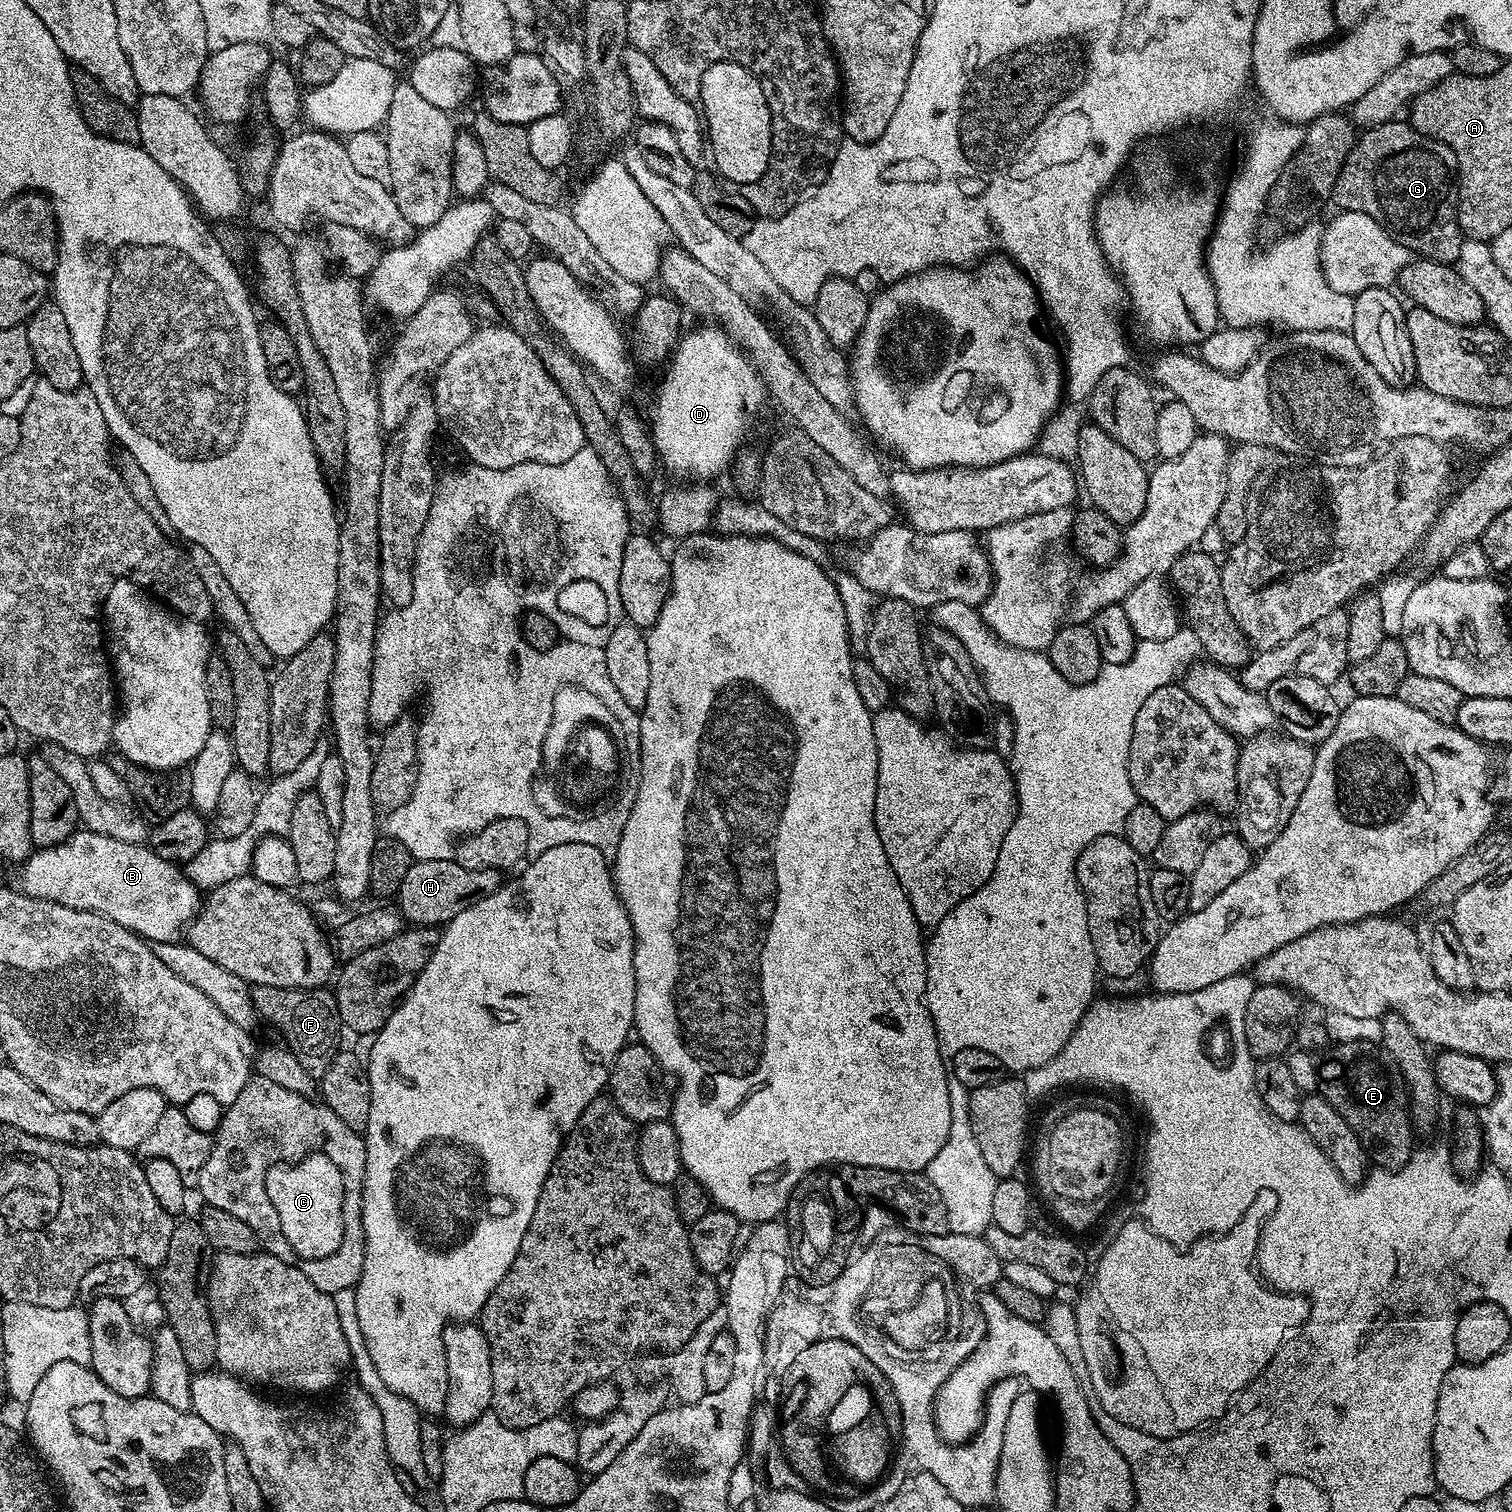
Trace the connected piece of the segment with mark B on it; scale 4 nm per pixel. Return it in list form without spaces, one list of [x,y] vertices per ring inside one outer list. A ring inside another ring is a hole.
[[[87,830],[73,832],[69,840],[53,848],[33,851],[23,861],[21,868],[24,869],[20,872],[19,887],[26,895],[58,902],[74,910],[97,912],[149,942],[170,944],[179,941],[202,907],[201,889],[192,884],[177,865],[158,858],[158,854],[154,854],[151,847],[118,842],[114,838],[106,838]]]

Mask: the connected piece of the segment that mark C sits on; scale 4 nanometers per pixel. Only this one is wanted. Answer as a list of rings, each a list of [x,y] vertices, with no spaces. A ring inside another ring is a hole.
[[[311,1157],[293,1167],[278,1167],[268,1177],[271,1201],[279,1208],[288,1239],[303,1256],[327,1256],[338,1250],[341,1229],[344,1227],[344,1183],[342,1176],[328,1160]]]

